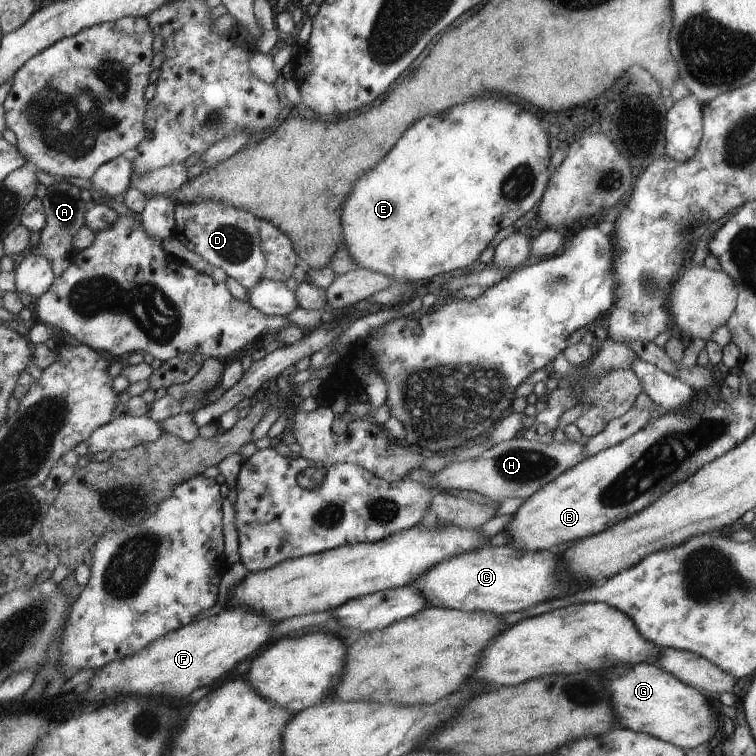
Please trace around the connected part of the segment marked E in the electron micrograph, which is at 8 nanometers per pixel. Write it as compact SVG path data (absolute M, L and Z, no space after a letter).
M476 98L464 104L458 104L450 110L444 110L434 116L424 116L401 135L399 142L394 146L394 152L382 159L374 167L374 172L366 171L362 180L354 186L354 196L350 196L350 204L346 204L343 210L342 224L345 244L358 267L366 267L373 271L381 272L386 276L401 278L406 282L416 280L430 280L444 272L460 270L470 266L477 258L483 258L483 252L490 245L491 240L505 227L513 224L518 218L524 216L534 204L541 200L545 194L546 180L550 180L550 172L546 170L550 166L550 150L548 150L548 134L544 132L538 116L530 114L528 110L520 108L518 104L512 104L508 100L494 100L494 98Z

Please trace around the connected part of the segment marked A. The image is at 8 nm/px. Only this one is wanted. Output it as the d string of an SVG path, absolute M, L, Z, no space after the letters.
M56 178L58 182L47 188L47 194L43 199L44 223L40 230L40 238L36 244L29 248L29 252L46 257L53 267L54 277L60 276L71 263L72 254L76 250L74 246L74 238L82 227L86 226L87 211L96 203L94 200L90 202L81 199L81 189L62 182L62 178Z

